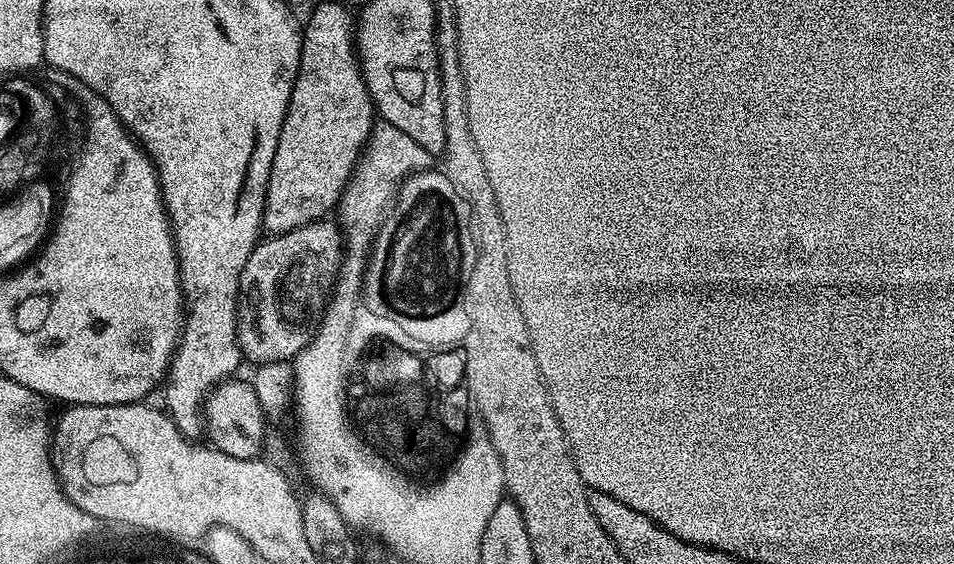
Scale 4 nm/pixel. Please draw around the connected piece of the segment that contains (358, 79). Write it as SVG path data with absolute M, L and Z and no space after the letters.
M320 4L305 19L302 24L302 39L300 42L300 65L296 71L296 81L292 87L292 101L288 103L288 113L284 116L282 130L278 138L278 146L274 150L274 162L270 170L268 179L268 189L264 199L264 218L262 228L265 233L275 234L277 232L289 232L303 224L309 224L315 220L321 219L325 214L337 207L340 198L347 187L355 171L358 161L361 158L362 149L365 147L372 134L374 127L374 107L371 94L368 93L366 82L361 72L361 61L358 59L357 41L354 39L354 16L351 16L346 9L340 4Z

